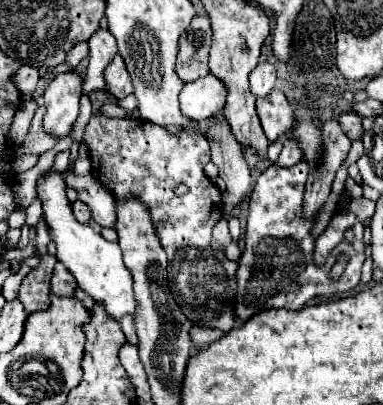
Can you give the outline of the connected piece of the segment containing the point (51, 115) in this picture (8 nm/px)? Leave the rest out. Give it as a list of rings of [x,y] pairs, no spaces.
[[[76,72],[58,74],[44,92],[46,114],[42,128],[48,134],[54,134],[58,140],[68,136],[80,112],[80,96],[82,76]]]

